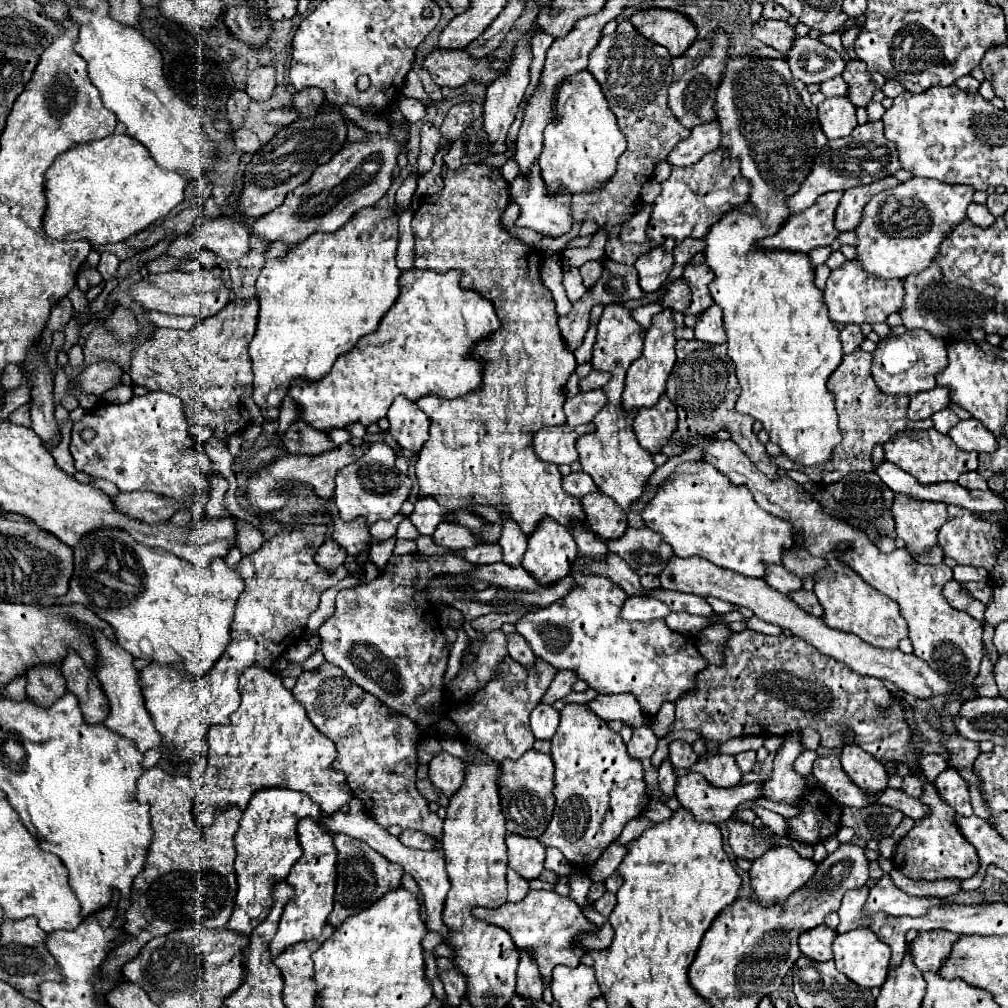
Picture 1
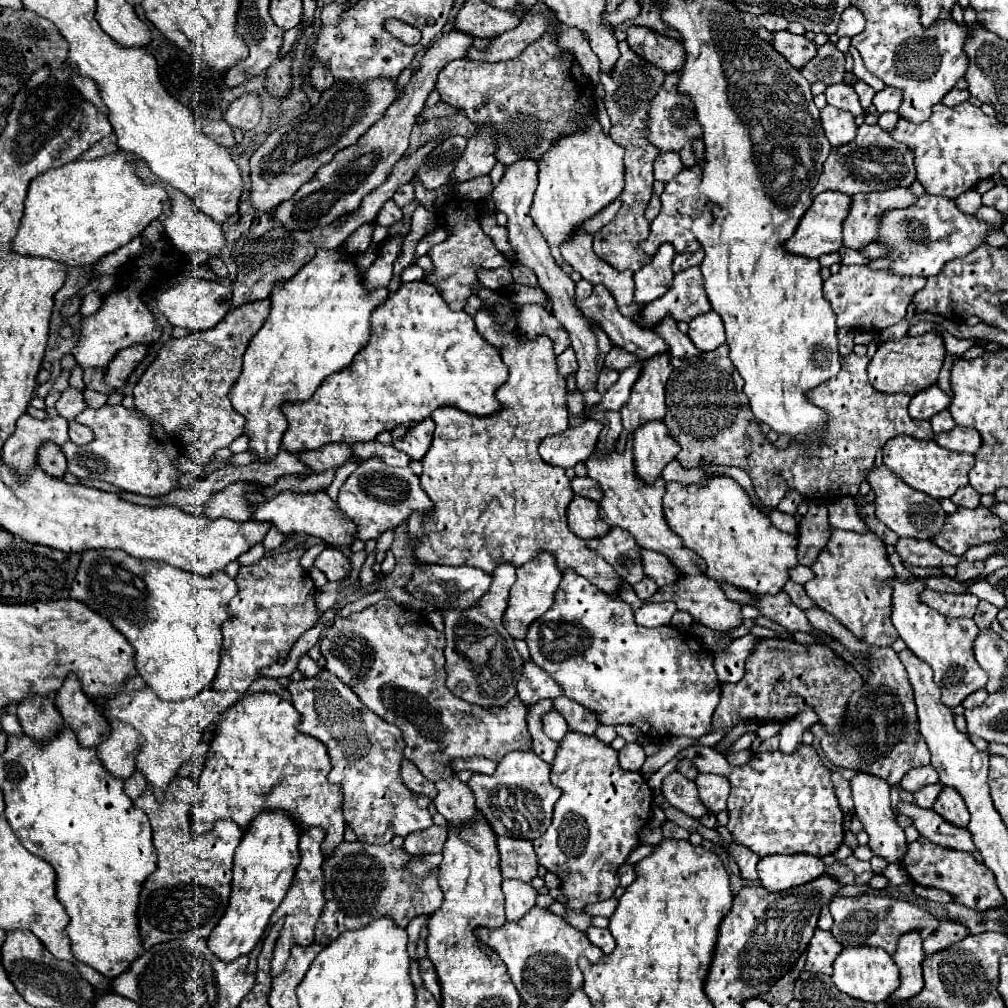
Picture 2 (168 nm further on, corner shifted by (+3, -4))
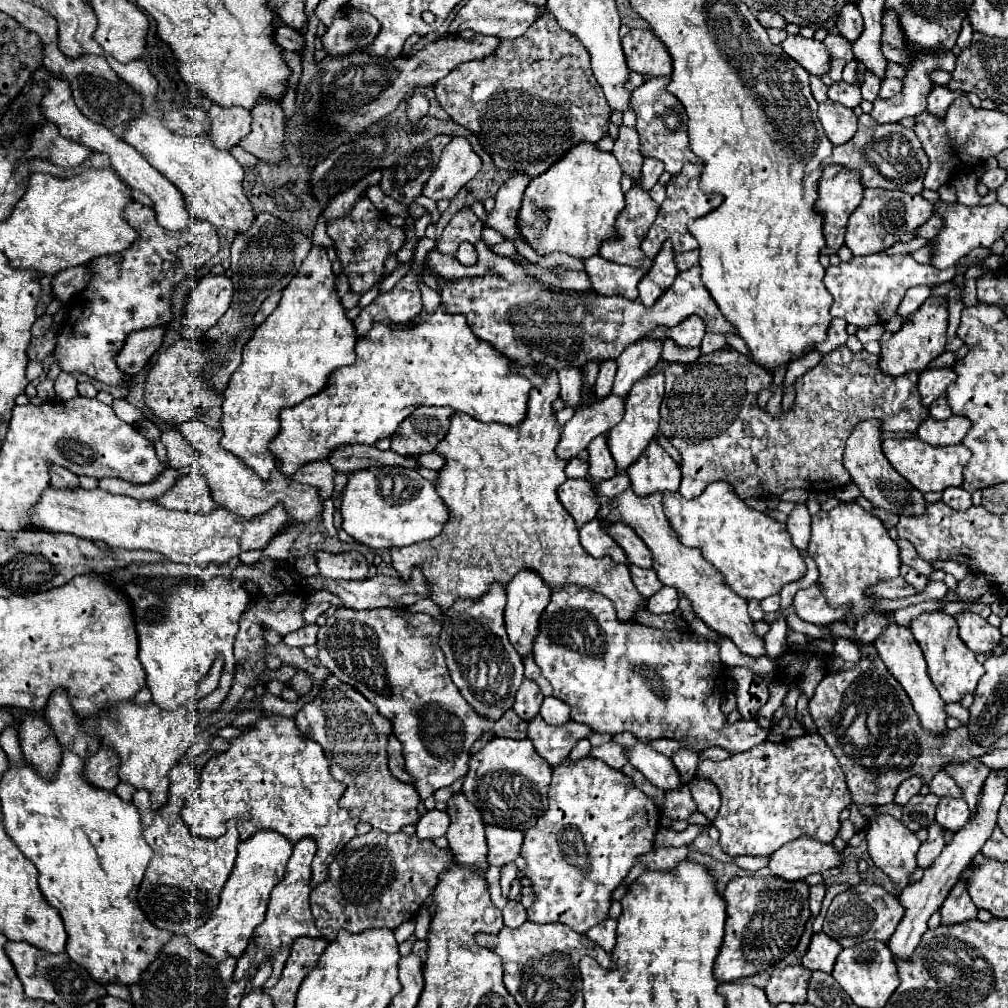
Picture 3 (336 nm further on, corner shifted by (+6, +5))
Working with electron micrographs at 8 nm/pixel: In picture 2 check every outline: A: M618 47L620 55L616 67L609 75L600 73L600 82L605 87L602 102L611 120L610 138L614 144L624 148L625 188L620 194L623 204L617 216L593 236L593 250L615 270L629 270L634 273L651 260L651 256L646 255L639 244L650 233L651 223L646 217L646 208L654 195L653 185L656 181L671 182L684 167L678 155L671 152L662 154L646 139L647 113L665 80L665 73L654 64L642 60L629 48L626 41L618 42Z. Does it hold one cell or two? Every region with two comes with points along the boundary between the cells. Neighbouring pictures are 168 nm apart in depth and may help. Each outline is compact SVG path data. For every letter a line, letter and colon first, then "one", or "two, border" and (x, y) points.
A: two, border (659, 152), (654, 157), (652, 163), (652, 173), (655, 181)

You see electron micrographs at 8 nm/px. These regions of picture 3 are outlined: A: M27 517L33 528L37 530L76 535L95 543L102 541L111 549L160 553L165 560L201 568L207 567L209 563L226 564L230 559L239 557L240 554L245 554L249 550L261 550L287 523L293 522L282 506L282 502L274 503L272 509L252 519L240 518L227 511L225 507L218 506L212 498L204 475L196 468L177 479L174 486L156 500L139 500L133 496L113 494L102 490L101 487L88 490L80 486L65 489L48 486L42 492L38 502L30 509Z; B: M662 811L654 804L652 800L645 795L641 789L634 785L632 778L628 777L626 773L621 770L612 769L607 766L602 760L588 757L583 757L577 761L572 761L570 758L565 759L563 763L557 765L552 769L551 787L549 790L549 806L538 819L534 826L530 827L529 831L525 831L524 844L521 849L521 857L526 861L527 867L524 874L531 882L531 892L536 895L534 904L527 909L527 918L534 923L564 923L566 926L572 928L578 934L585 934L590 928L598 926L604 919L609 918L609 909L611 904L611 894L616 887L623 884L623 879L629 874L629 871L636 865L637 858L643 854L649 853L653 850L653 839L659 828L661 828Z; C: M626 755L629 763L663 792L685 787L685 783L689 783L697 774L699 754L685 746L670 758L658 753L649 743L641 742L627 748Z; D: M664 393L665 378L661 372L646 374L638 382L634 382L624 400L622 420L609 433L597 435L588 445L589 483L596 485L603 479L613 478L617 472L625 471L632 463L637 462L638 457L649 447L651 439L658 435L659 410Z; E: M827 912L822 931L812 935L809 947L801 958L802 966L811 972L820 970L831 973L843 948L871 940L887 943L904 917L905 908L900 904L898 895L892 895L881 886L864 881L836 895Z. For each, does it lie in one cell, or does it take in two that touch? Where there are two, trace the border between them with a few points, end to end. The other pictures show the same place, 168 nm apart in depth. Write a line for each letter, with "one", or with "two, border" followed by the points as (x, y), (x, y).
A: two, border (154, 500), (167, 508), (189, 510), (202, 514), (206, 514), (218, 506)
B: one
C: two, border (671, 758), (678, 776), (684, 784)
D: two, border (607, 434), (607, 448), (613, 458), (617, 471)
E: two, border (822, 932), (835, 939), (843, 947)

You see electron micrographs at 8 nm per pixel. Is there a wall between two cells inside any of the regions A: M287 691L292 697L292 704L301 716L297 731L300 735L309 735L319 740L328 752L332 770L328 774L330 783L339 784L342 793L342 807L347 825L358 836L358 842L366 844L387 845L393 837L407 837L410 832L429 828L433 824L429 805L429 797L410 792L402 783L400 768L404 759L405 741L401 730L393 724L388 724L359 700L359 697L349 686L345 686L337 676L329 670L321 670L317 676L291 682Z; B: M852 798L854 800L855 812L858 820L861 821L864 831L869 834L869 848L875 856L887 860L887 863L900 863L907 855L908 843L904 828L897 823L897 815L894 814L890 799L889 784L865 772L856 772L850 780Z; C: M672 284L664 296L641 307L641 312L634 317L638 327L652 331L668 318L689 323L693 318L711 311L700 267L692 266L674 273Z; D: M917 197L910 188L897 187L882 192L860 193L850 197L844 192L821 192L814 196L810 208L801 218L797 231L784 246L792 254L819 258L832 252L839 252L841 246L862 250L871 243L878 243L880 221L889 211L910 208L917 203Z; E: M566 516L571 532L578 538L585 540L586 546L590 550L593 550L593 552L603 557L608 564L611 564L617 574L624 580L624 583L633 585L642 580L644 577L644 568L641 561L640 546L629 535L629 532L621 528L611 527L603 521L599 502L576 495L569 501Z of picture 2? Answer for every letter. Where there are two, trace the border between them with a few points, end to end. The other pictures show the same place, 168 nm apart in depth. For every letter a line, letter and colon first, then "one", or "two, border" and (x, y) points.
A: one
B: one
C: one
D: two, border (852, 197), (848, 213), (841, 227), (842, 244)
E: two, border (611, 527), (603, 534), (585, 540)

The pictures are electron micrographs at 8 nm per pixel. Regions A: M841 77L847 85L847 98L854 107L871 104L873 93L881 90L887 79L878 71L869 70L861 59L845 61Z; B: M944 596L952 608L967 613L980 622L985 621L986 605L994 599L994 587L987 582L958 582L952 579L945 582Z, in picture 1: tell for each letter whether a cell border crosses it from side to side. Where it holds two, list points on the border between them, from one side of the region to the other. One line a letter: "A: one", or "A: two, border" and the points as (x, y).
A: one
B: two, border (962, 583), (964, 587), (985, 605)

